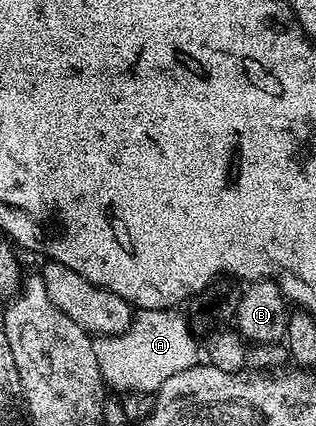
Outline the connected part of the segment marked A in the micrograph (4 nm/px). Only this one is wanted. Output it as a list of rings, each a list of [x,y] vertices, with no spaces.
[[[143,309],[133,322],[114,337],[97,337],[93,342],[99,371],[110,390],[118,389],[121,395],[153,395],[171,375],[187,371],[198,364],[198,338],[189,327],[186,314],[177,309]]]

